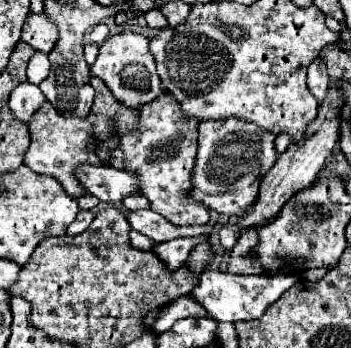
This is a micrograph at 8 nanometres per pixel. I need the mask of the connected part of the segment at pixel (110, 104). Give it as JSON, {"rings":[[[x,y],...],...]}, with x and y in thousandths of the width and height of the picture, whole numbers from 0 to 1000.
{"rings":[[[262,221],[262,250],[274,256],[274,279],[268,279],[256,330],[177,336],[148,302],[125,296],[80,353],[91,411],[68,445],[68,474],[85,474],[85,486],[114,503],[154,509],[160,520],[182,532],[188,555],[217,572],[234,560],[251,560],[217,509],[217,480],[222,474],[313,474],[313,451],[319,451],[319,434],[336,422],[342,388],[382,376],[399,336],[393,313],[370,313],[359,302],[348,307],[348,296],[325,284],[325,273],[308,261],[291,227]]]}

